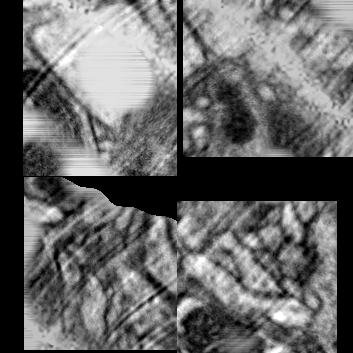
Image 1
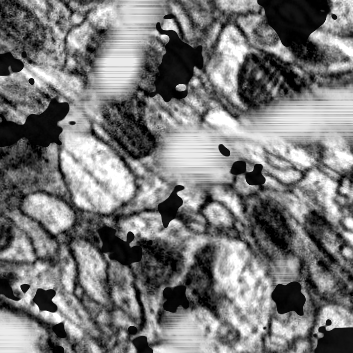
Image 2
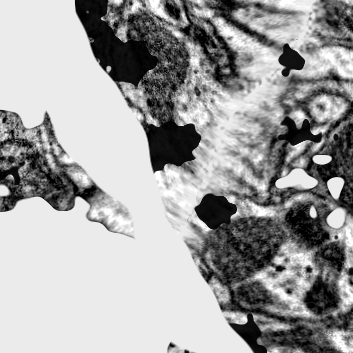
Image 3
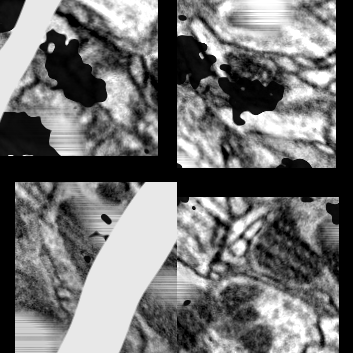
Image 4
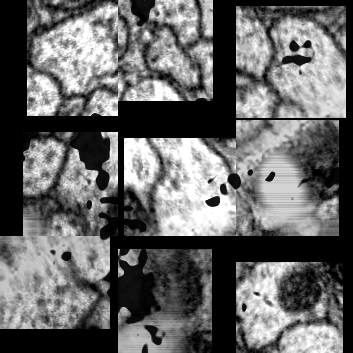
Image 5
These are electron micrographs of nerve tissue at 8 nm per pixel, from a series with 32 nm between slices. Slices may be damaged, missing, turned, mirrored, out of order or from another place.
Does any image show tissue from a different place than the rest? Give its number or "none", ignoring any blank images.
5

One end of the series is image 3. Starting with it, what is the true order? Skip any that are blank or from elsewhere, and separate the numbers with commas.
3, 4, 1, 2

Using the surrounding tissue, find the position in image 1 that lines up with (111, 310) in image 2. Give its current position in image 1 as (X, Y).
(85, 265)

